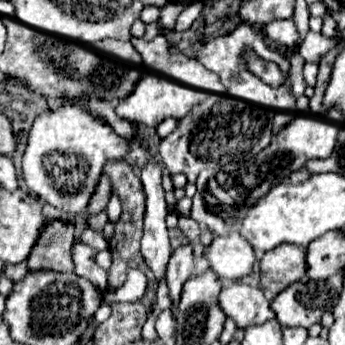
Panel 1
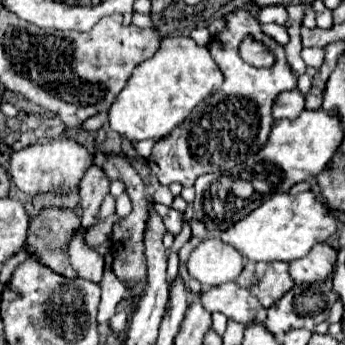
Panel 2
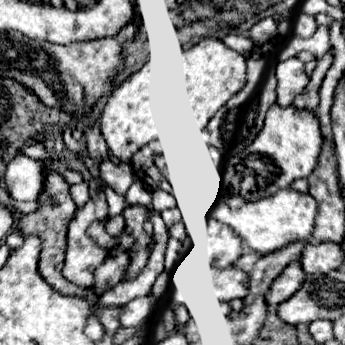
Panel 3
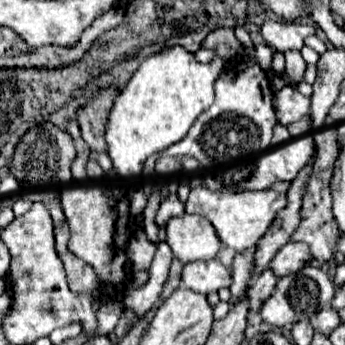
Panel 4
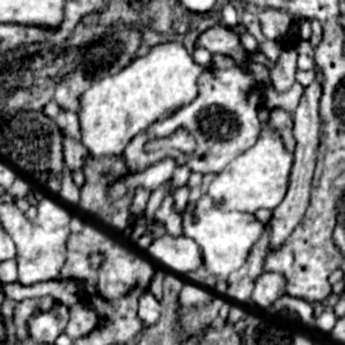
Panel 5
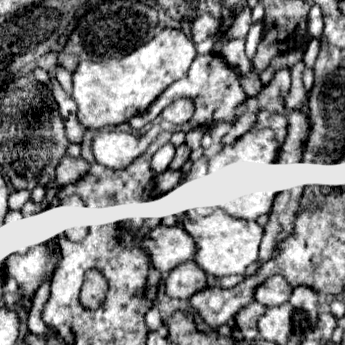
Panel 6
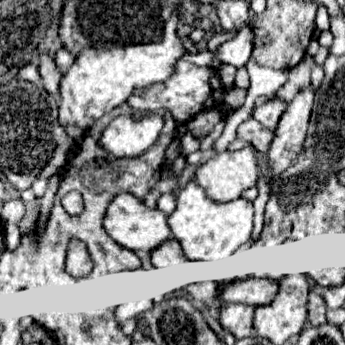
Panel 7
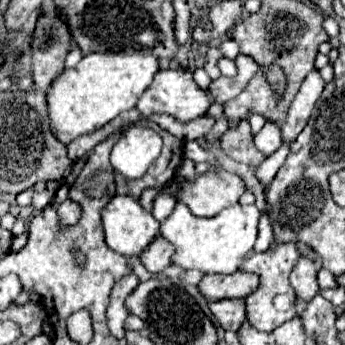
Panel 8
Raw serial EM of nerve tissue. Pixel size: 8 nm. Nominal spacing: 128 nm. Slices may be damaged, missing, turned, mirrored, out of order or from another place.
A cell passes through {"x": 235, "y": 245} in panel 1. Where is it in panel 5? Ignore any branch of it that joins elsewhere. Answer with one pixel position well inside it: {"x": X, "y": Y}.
{"x": 173, "y": 257}

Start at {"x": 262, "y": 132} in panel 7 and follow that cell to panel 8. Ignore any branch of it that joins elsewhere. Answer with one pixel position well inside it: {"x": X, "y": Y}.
{"x": 238, "y": 143}

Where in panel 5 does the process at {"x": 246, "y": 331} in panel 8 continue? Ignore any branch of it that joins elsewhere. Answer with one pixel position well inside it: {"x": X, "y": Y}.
{"x": 277, "y": 341}

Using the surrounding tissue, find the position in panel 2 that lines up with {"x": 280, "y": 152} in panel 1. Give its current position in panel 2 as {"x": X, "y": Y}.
{"x": 277, "y": 163}

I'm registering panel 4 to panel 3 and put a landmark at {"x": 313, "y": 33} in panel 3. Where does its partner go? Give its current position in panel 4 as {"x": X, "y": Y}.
{"x": 307, "y": 60}

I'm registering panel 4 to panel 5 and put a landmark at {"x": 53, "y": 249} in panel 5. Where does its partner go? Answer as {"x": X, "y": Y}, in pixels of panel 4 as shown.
{"x": 41, "y": 250}

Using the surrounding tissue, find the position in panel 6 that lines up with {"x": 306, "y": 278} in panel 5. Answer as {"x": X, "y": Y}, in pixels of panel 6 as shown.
{"x": 321, "y": 276}

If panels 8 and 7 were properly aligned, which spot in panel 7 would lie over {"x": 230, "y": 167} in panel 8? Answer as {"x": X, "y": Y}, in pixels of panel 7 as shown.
{"x": 227, "y": 153}

